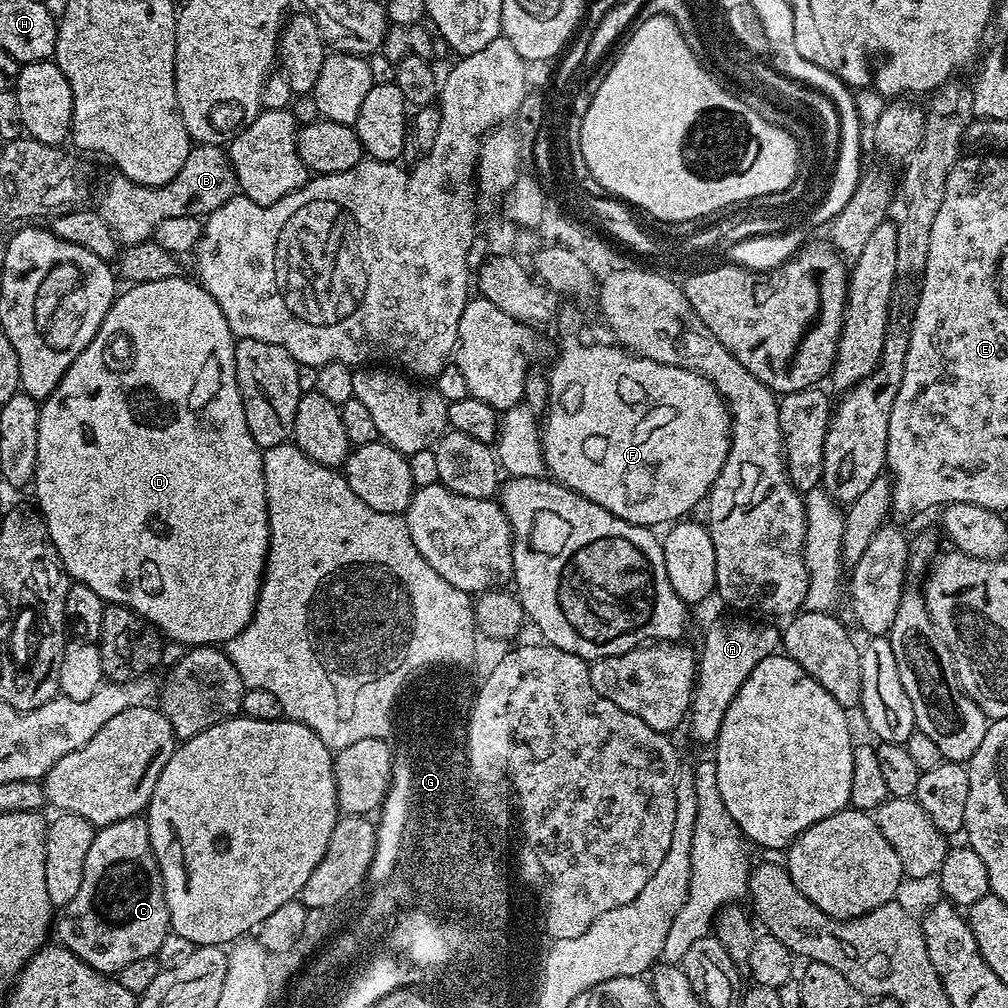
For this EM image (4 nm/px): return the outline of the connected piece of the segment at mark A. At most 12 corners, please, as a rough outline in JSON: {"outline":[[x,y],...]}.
{"outline":[[744,614],[709,626],[686,717],[715,741],[742,682],[782,644]]}

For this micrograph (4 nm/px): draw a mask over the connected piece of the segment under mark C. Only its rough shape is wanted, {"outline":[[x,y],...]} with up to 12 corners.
{"outline":[[97,831],[59,943],[118,974],[170,931],[148,833]]}

